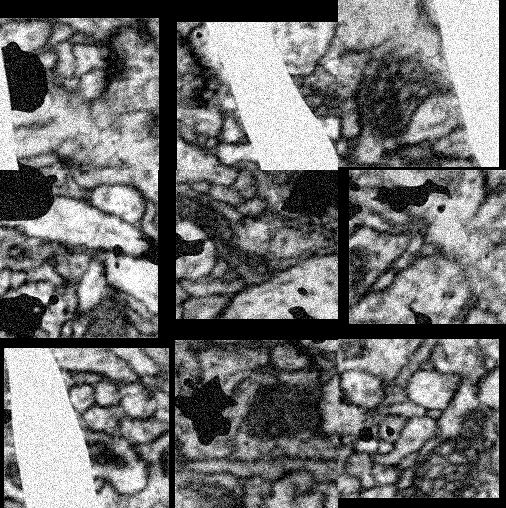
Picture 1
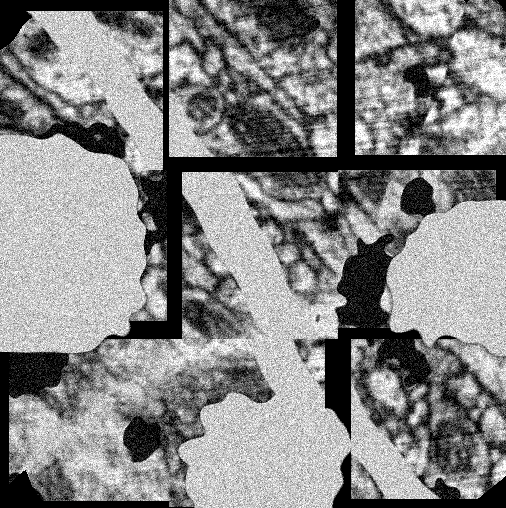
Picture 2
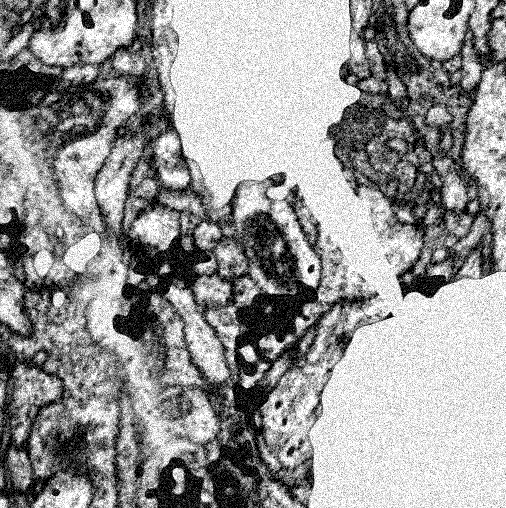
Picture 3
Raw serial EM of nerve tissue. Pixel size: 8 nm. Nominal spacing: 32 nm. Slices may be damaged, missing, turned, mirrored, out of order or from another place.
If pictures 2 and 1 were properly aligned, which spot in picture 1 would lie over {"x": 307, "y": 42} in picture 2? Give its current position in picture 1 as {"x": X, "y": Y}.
{"x": 247, "y": 412}

